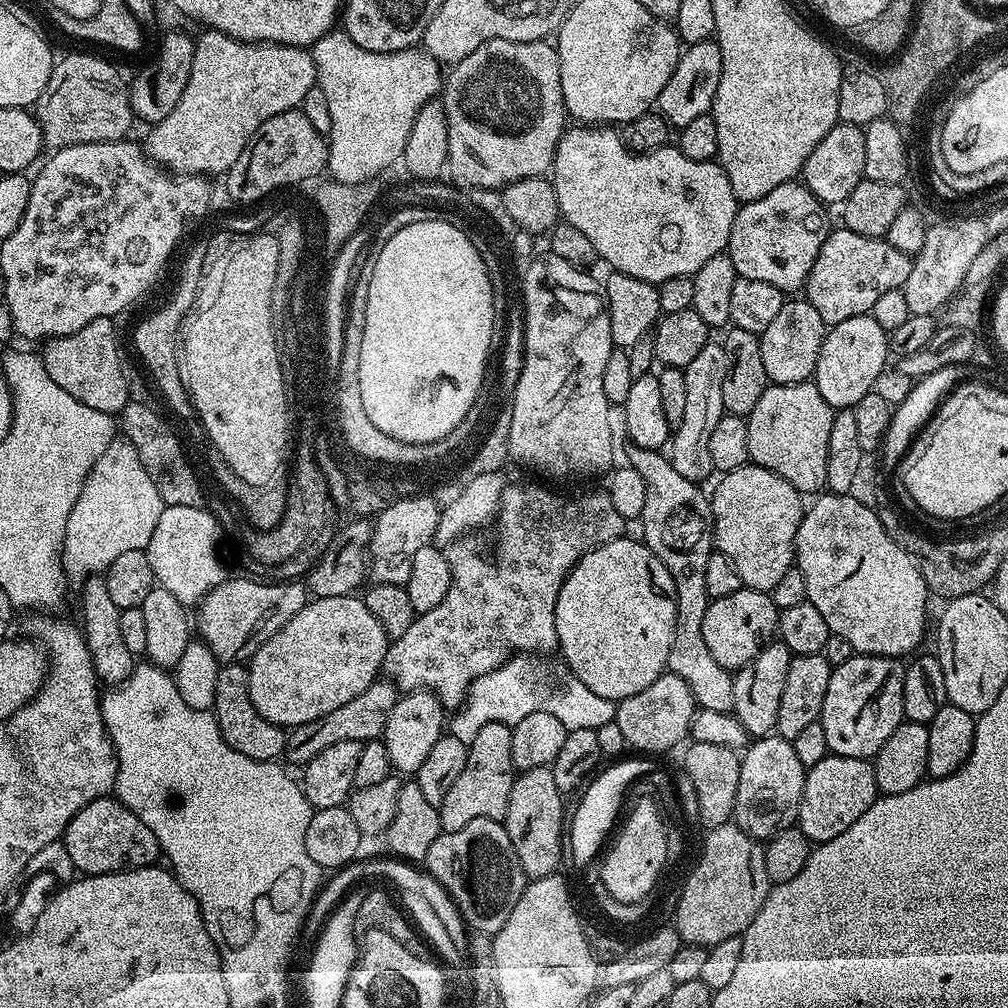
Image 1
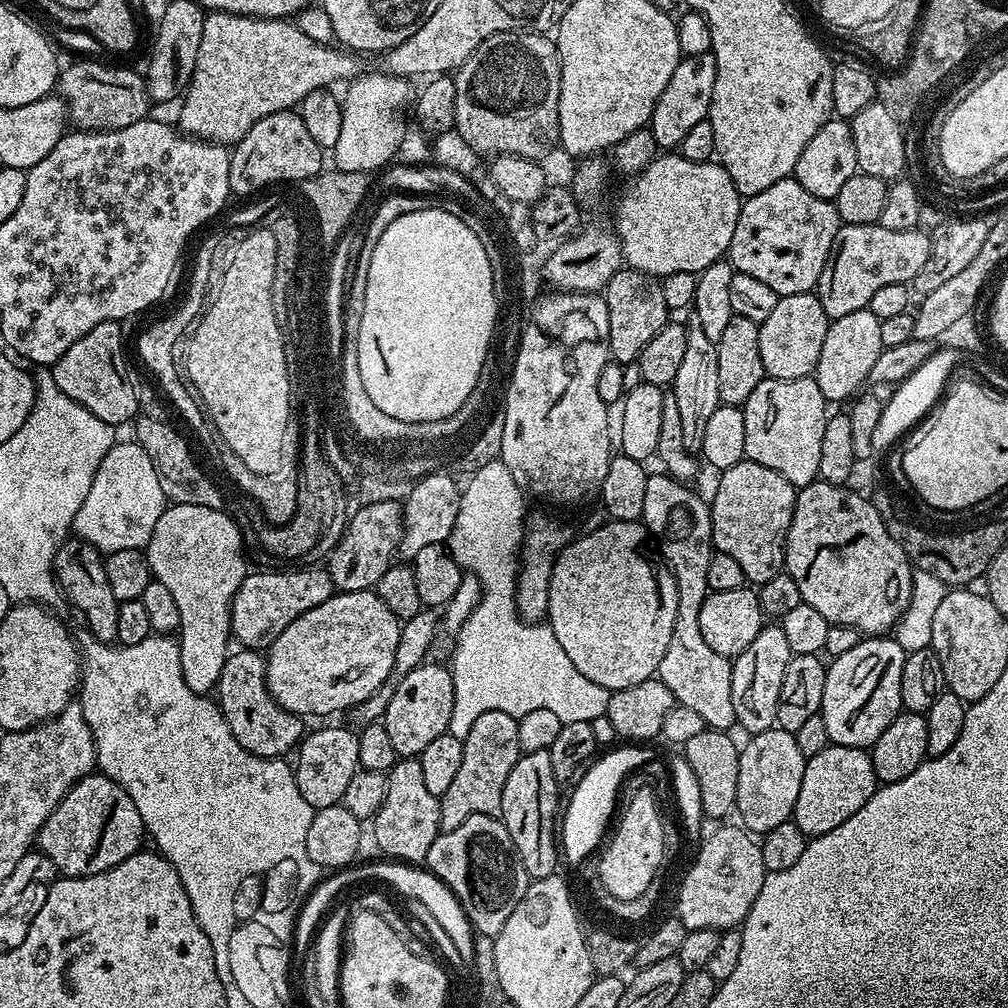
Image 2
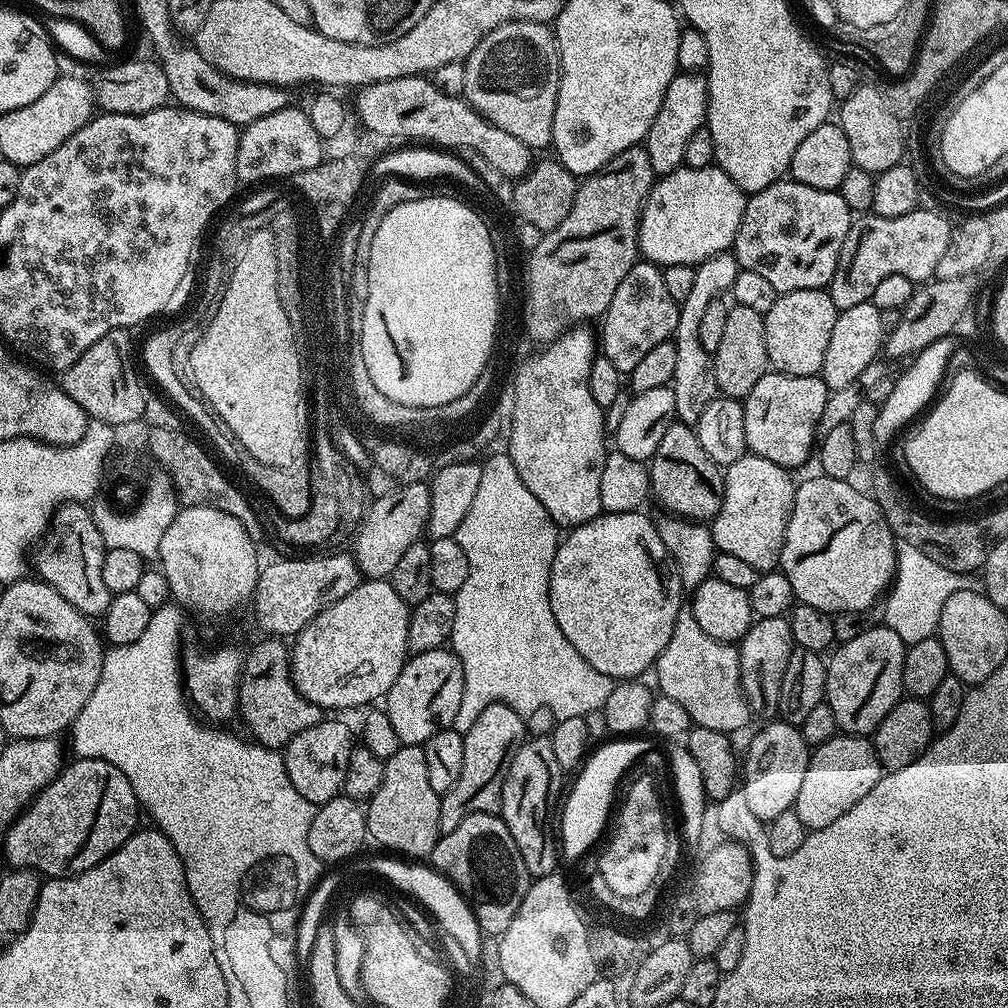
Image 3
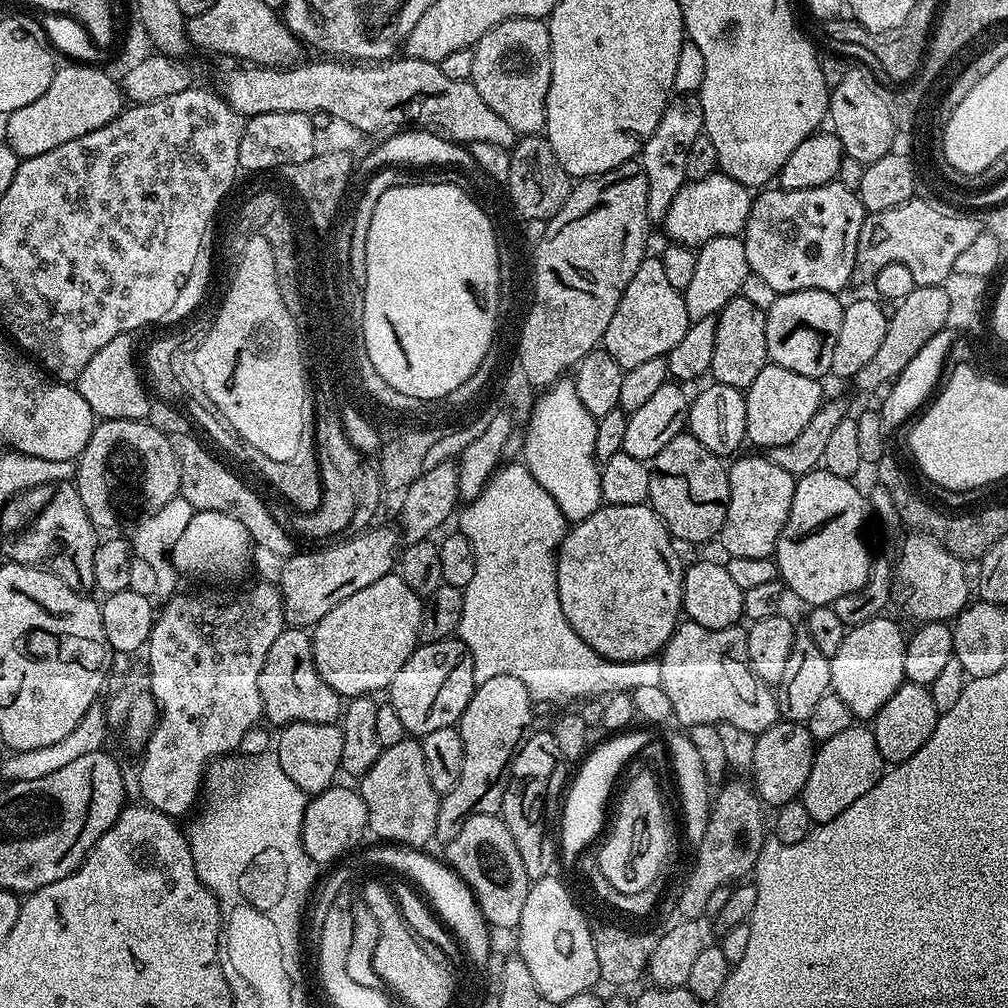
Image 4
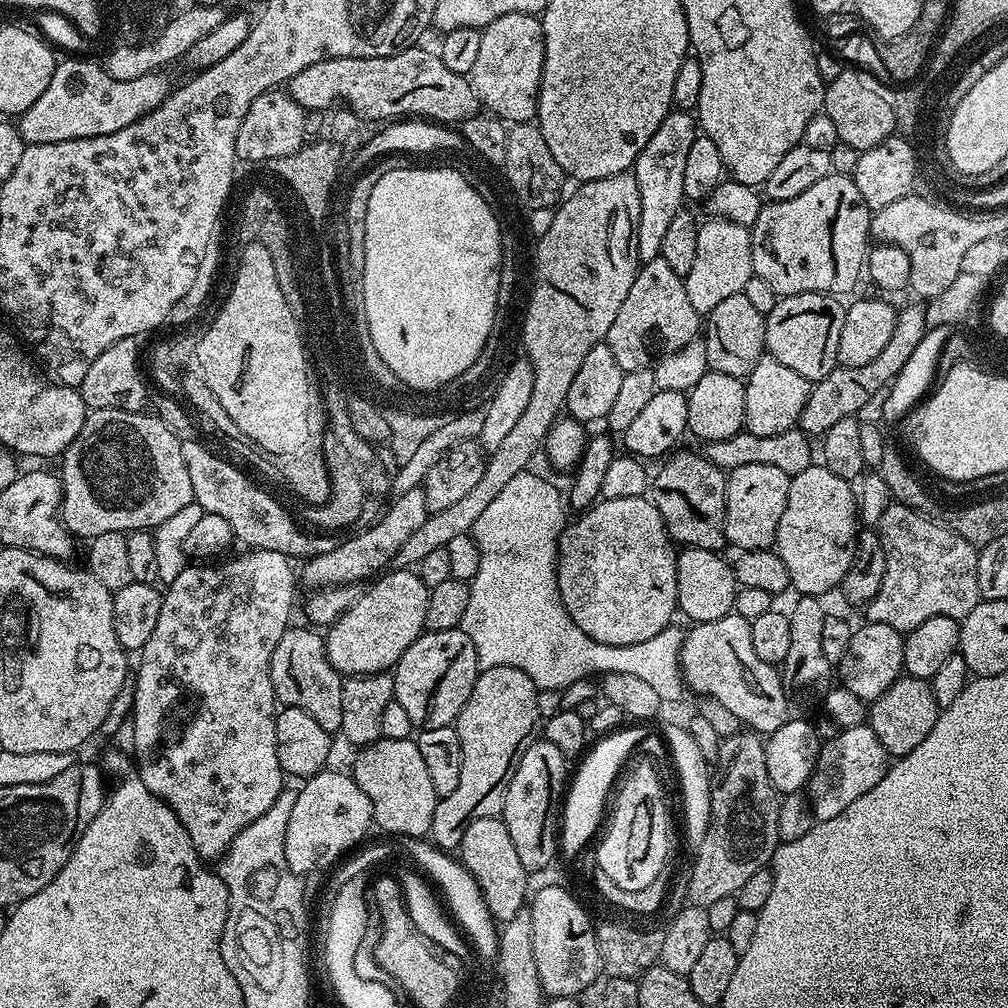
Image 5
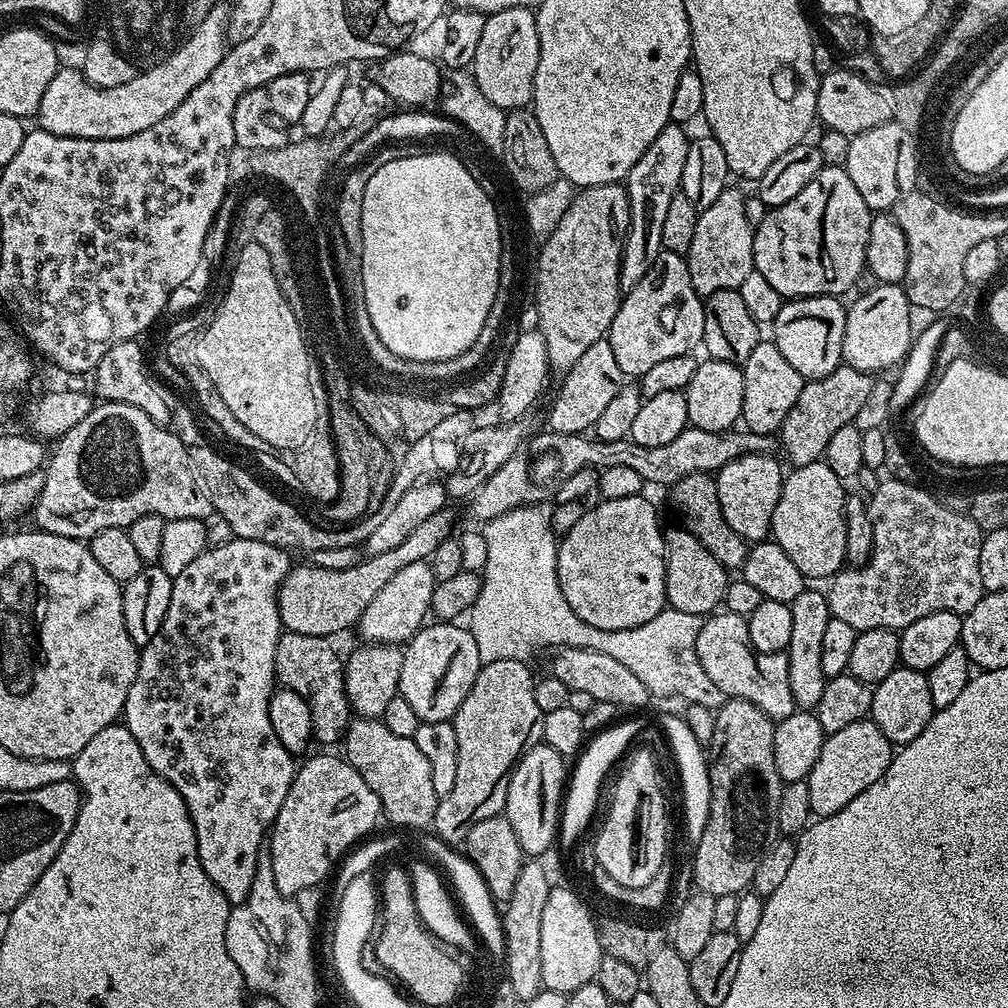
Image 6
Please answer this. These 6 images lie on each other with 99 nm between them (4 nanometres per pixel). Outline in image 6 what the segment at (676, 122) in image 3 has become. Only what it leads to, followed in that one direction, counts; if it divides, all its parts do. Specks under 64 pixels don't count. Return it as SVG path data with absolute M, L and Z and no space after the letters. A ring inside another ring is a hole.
M669 122L646 146L646 154L634 162L634 166L628 171L626 187L628 201L630 202L630 220L628 233L624 239L624 252L620 256L620 287L627 290L638 286L642 282L646 270L658 258L662 251L662 225L666 219L666 209L670 207L670 198L674 198L680 192L682 182L682 170L686 167L686 150L690 139L681 125Z

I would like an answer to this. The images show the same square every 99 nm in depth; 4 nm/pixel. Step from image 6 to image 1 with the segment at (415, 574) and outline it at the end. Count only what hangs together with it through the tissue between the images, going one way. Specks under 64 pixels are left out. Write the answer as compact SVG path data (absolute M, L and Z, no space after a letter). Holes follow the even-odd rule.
M359 595L309 599L308 605L298 610L298 614L294 614L286 626L278 629L264 645L257 648L247 661L250 702L254 702L254 710L258 710L262 718L285 730L314 722L358 697L378 679L389 643L390 638L386 630L382 630L382 622L378 622L378 618L366 610Z

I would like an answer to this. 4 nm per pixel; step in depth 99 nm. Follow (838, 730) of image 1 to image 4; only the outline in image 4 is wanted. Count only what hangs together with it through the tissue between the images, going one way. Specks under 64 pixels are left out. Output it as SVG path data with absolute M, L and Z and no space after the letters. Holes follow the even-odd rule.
M881 614L870 618L869 621L862 622L853 628L848 628L842 638L842 646L838 646L838 654L834 654L831 659L832 664L832 685L831 691L838 694L838 698L842 698L842 702L846 702L846 706L850 706L853 717L860 722L871 721L878 714L878 710L882 710L882 706L886 706L886 702L890 702L890 694L894 694L894 690L898 690L900 685L905 683L904 671L906 670L906 632L903 632L894 621L888 617L888 614Z

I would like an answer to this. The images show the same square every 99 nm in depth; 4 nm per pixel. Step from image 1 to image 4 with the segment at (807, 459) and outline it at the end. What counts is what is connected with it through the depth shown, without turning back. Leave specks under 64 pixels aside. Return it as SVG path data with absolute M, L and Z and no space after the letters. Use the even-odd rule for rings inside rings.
M768 363L754 378L754 382L746 389L746 437L747 443L757 444L757 449L767 450L786 446L786 442L794 442L802 430L806 430L810 418L825 403L823 383L814 378L806 378L806 374L794 374L794 370L786 370L782 366Z

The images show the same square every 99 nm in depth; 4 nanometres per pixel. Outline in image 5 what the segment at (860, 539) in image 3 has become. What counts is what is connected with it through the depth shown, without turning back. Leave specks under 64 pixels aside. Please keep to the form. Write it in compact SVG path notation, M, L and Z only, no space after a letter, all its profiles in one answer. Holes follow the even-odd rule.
M820 466L802 470L802 474L791 477L790 490L786 498L786 510L782 512L783 522L776 531L774 551L786 562L790 574L790 585L802 596L823 597L831 588L839 589L845 574L850 570L855 558L858 533L858 496L850 489L849 481L838 478L838 474L829 472Z

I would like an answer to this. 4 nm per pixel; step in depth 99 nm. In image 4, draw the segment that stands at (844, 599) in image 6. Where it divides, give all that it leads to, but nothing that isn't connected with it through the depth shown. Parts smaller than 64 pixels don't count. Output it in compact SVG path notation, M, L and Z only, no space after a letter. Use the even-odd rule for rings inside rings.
M908 534L903 537L899 545L900 557L894 560L894 580L898 585L898 598L904 603L904 608L916 619L916 622L929 624L930 622L952 622L960 615L963 608L970 603L968 597L968 572L965 561L946 550L932 536L923 534Z

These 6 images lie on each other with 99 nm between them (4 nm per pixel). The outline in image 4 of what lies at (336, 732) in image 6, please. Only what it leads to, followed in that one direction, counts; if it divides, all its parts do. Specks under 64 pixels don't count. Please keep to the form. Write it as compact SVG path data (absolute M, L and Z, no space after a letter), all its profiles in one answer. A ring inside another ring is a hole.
M285 627L284 632L278 634L278 638L274 638L274 646L270 646L270 654L266 654L266 662L258 674L258 690L262 694L262 702L264 703L263 719L276 724L275 726L293 724L295 720L334 724L342 716L342 697L334 690L330 690L330 686L326 686L326 682L322 682L322 676L318 674L312 661L311 635L303 628Z

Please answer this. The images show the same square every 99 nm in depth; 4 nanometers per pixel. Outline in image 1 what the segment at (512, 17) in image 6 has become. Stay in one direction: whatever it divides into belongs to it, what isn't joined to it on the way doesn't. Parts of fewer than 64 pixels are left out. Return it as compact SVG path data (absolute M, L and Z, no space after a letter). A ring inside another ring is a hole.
M487 40L474 54L466 54L457 64L451 65L449 74L442 84L442 103L446 114L446 126L448 127L448 167L452 172L451 179L457 185L465 189L494 188L501 190L508 184L518 182L520 179L543 177L552 167L552 160L556 157L556 147L561 136L566 131L566 113L564 111L564 99L562 98L562 78L560 77L560 59L555 47L544 40L531 40L530 42L510 42L509 40Z

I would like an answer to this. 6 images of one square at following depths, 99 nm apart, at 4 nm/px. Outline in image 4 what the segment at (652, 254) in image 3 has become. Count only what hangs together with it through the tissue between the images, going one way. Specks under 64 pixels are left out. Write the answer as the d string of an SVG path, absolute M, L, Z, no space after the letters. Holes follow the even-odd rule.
M717 170L701 180L689 180L678 190L670 210L664 215L662 227L668 231L668 240L685 246L699 246L719 236L740 236L743 233L748 215L752 209L754 196L747 186L734 182L734 178L725 176Z

